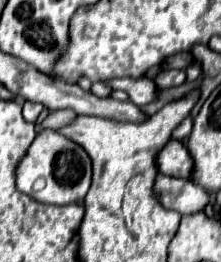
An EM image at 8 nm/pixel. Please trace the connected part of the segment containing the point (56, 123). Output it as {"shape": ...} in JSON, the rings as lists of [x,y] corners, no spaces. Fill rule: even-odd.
{"shape":[[[57,110],[57,112],[51,112],[41,124],[37,124],[37,130],[67,126],[69,122],[73,122],[73,118],[77,118],[77,114],[73,114],[73,110]]]}

